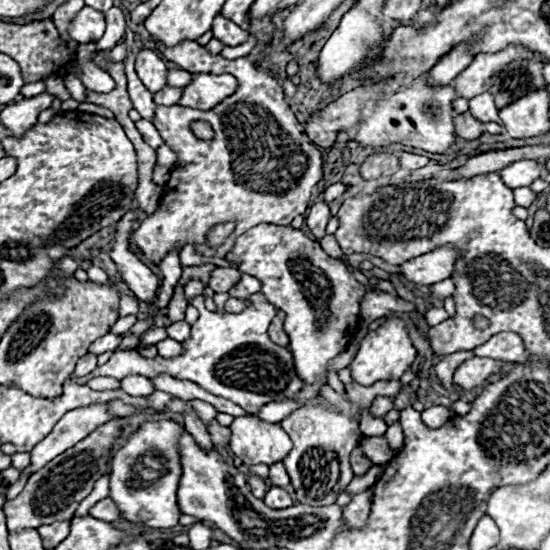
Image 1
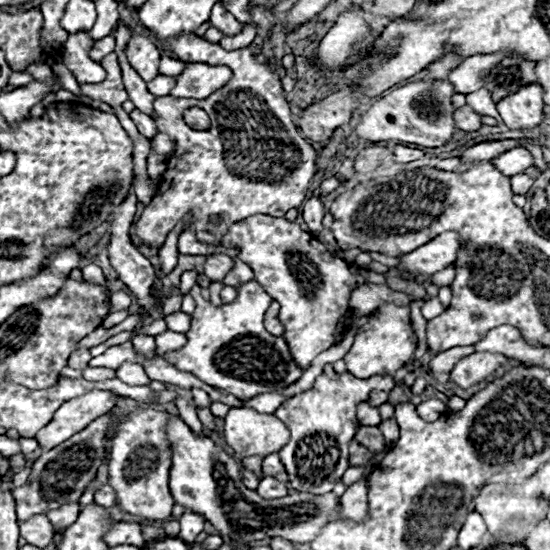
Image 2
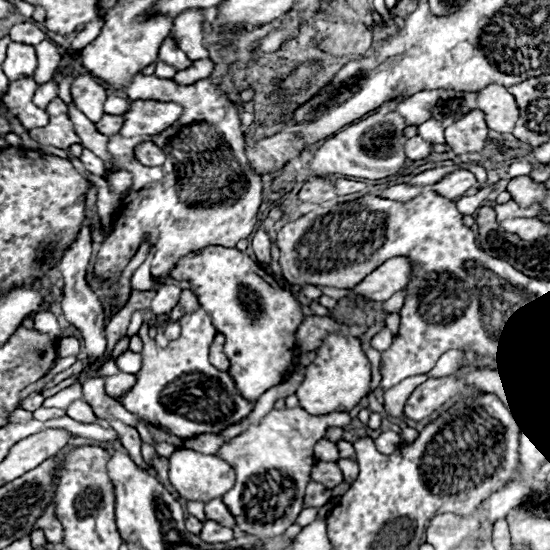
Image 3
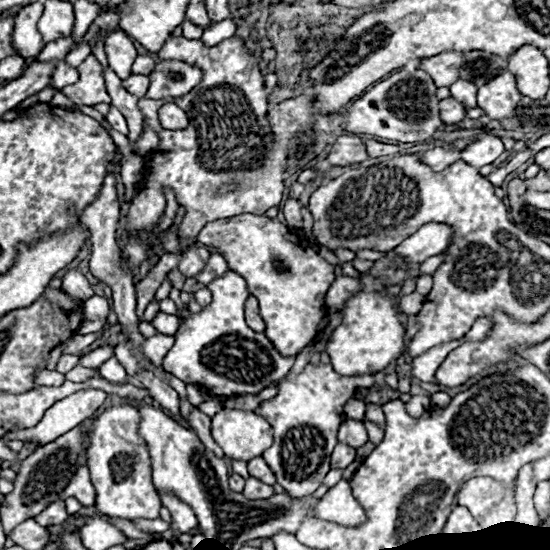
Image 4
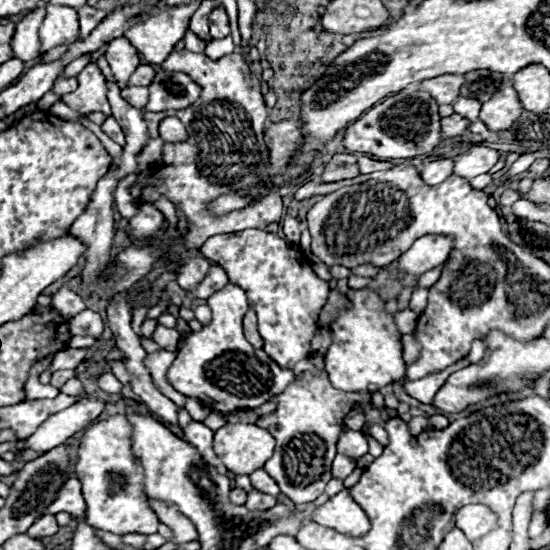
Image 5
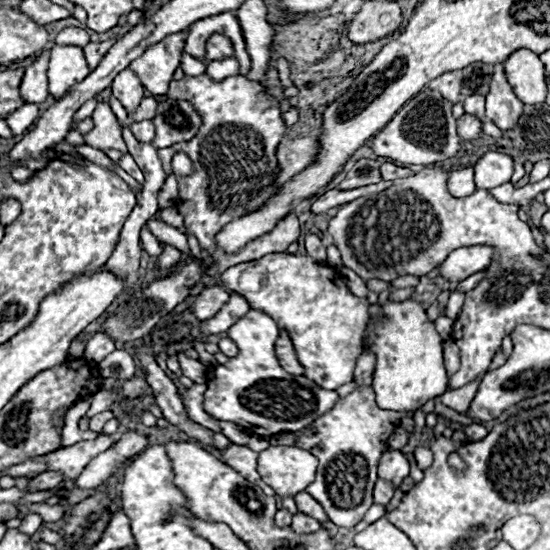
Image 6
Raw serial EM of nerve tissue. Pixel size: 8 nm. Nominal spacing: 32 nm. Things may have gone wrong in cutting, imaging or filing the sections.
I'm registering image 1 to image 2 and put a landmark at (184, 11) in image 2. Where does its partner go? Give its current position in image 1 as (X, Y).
(187, 21)

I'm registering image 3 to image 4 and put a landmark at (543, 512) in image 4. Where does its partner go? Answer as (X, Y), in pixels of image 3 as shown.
(501, 548)

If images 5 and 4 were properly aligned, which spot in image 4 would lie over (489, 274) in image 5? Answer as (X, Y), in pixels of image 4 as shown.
(493, 259)

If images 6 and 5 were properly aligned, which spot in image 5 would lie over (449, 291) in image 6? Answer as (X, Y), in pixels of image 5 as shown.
(412, 283)

